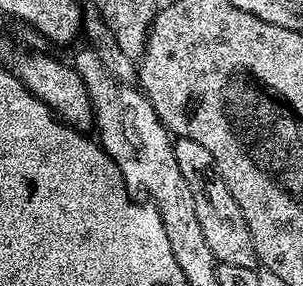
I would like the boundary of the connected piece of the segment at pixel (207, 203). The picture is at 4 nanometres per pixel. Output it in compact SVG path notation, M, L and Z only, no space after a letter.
M179 137L174 143L174 158L178 158L178 170L182 170L186 186L190 186L198 223L202 225L202 234L210 245L210 254L214 254L216 263L253 267L257 258L254 242L250 238L250 226L246 226L246 218L242 218L242 210L238 210L234 194L230 194L230 186L226 186L226 182L222 182L222 178L216 173L214 154L210 154L206 146L194 142L194 138Z

